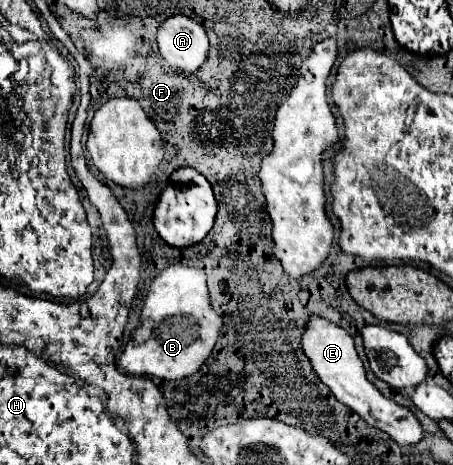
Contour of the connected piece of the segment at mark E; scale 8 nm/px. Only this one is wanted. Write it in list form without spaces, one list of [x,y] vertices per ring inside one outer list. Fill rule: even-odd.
[[[312,315],[306,331],[302,333],[302,349],[308,355],[312,369],[330,387],[330,391],[336,395],[336,399],[340,403],[344,403],[346,407],[350,407],[352,411],[356,411],[368,425],[388,433],[398,445],[416,445],[424,439],[424,429],[422,429],[420,421],[416,419],[416,415],[408,407],[396,403],[394,399],[384,397],[366,379],[366,371],[356,353],[354,339],[342,327],[330,323],[328,319]]]

